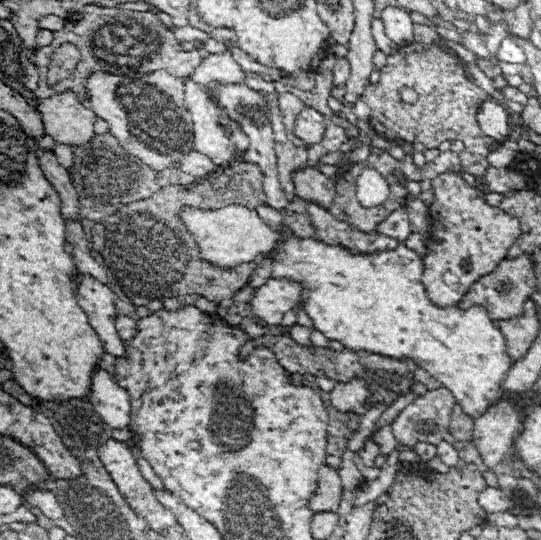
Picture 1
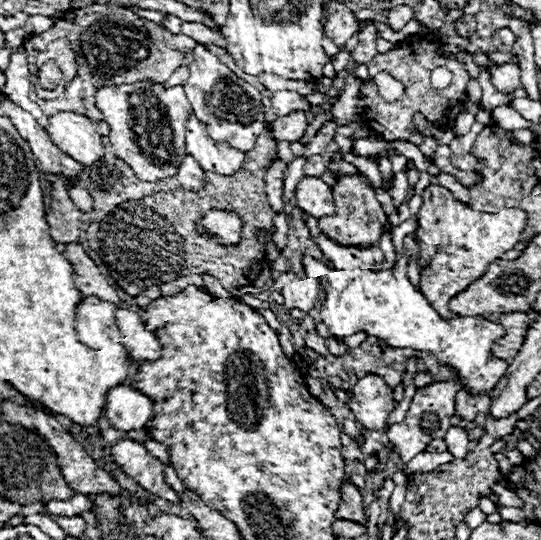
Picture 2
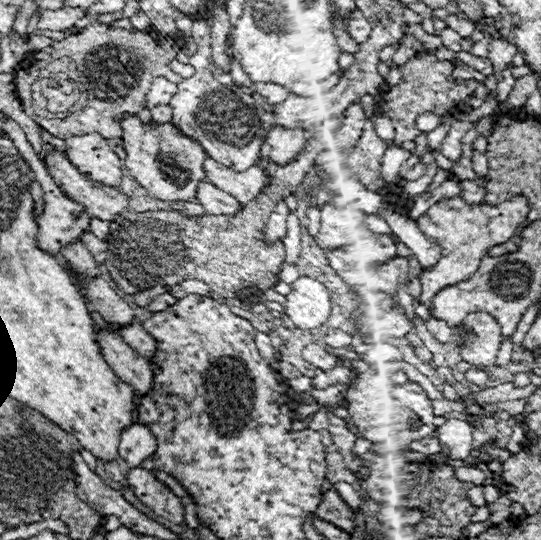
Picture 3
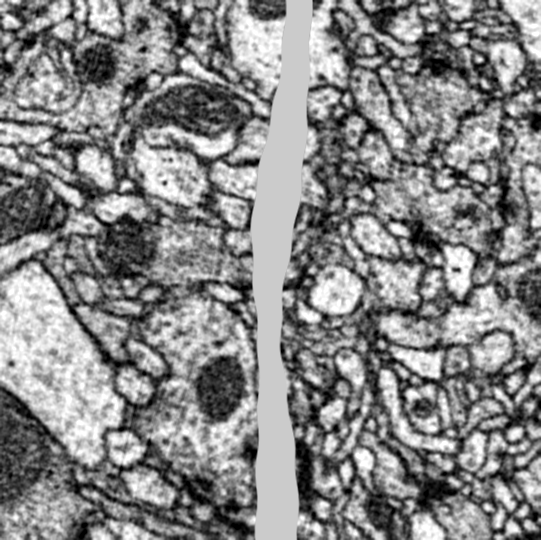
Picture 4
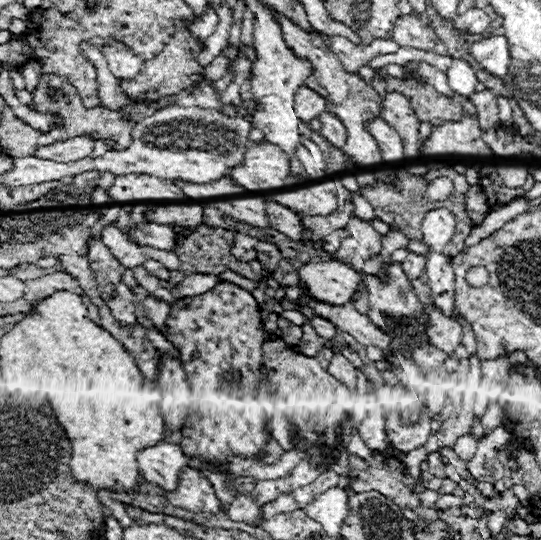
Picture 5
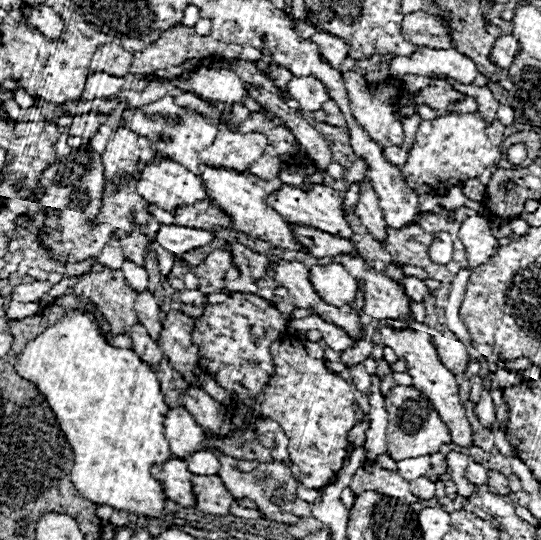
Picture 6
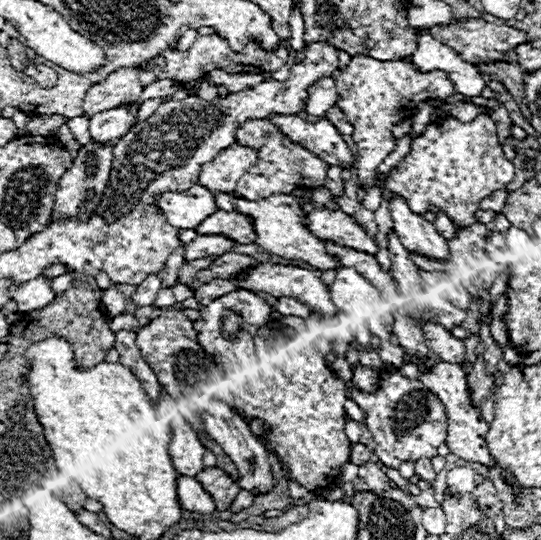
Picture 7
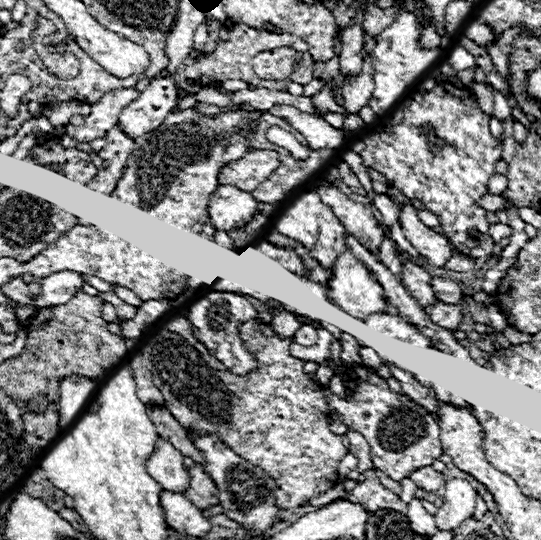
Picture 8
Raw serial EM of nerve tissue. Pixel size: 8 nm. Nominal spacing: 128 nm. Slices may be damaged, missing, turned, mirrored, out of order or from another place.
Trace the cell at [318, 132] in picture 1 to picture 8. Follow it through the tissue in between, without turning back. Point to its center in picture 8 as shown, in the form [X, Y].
[246, 174]

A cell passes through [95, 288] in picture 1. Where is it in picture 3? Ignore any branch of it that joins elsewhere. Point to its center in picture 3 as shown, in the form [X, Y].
[128, 365]

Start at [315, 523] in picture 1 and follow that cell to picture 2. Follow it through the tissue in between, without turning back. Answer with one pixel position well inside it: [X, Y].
[342, 529]

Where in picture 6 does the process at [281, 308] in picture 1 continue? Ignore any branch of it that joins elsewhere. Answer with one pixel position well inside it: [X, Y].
[333, 283]

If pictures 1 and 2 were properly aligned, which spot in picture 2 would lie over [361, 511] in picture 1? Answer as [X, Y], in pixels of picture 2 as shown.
[375, 512]

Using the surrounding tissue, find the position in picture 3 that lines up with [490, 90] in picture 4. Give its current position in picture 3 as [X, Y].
[481, 84]

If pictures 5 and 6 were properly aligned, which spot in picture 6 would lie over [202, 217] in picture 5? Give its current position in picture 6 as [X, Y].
[193, 220]

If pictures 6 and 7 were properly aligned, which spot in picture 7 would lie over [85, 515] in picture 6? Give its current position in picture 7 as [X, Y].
[80, 508]

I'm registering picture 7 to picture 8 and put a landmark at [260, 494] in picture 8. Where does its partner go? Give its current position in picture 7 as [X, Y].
[276, 488]

